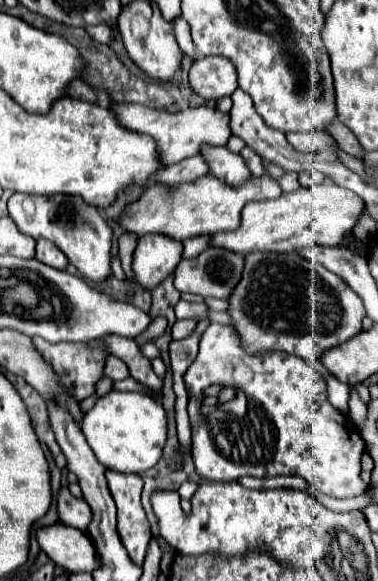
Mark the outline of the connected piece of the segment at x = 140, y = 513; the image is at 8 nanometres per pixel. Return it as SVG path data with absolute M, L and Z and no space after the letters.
M115 470L105 472L109 492L117 506L117 532L135 564L143 564L145 550L153 538L145 510L141 506L143 480L139 474L123 474Z

